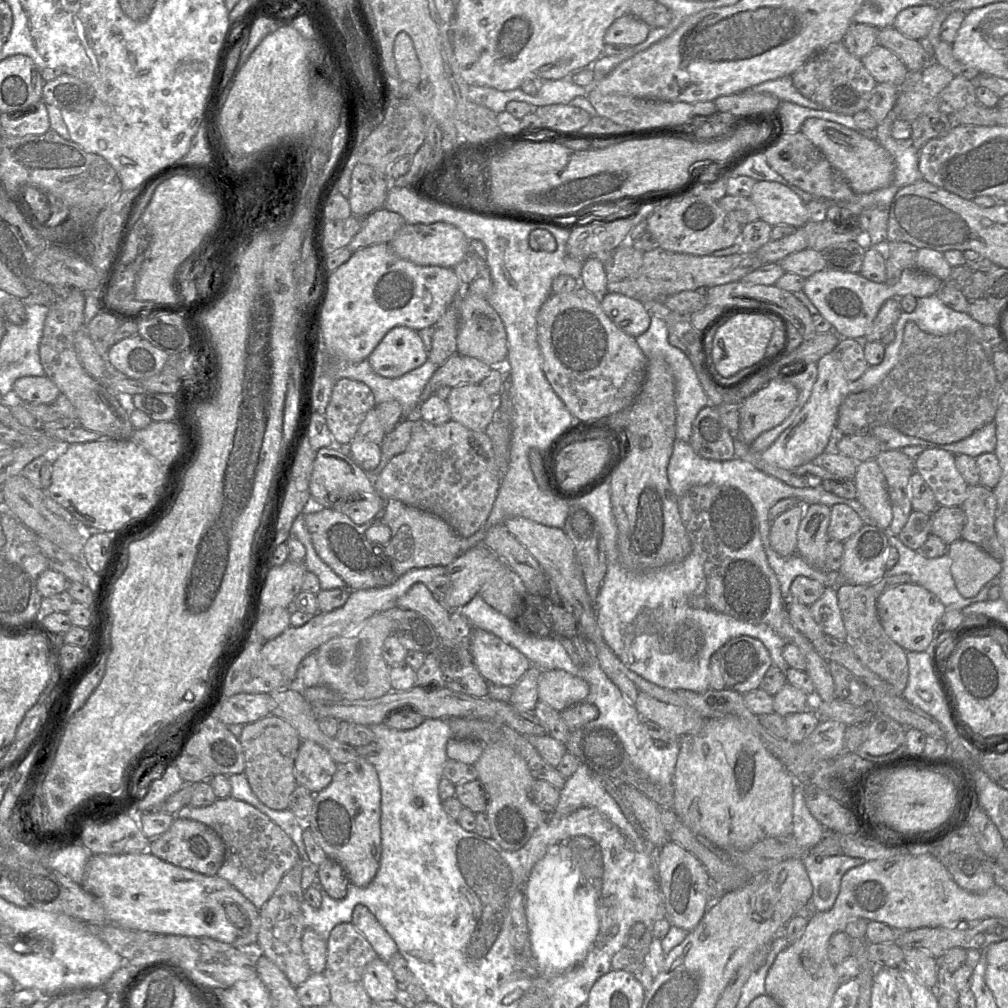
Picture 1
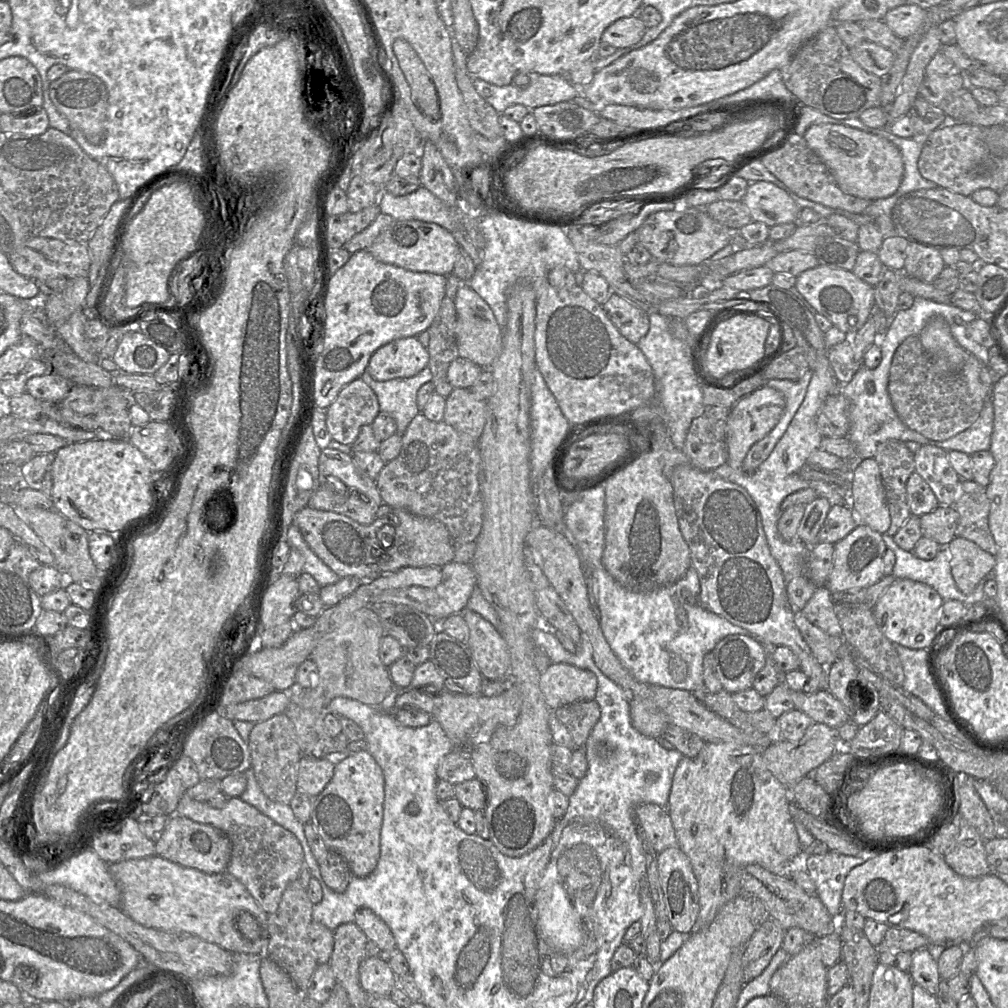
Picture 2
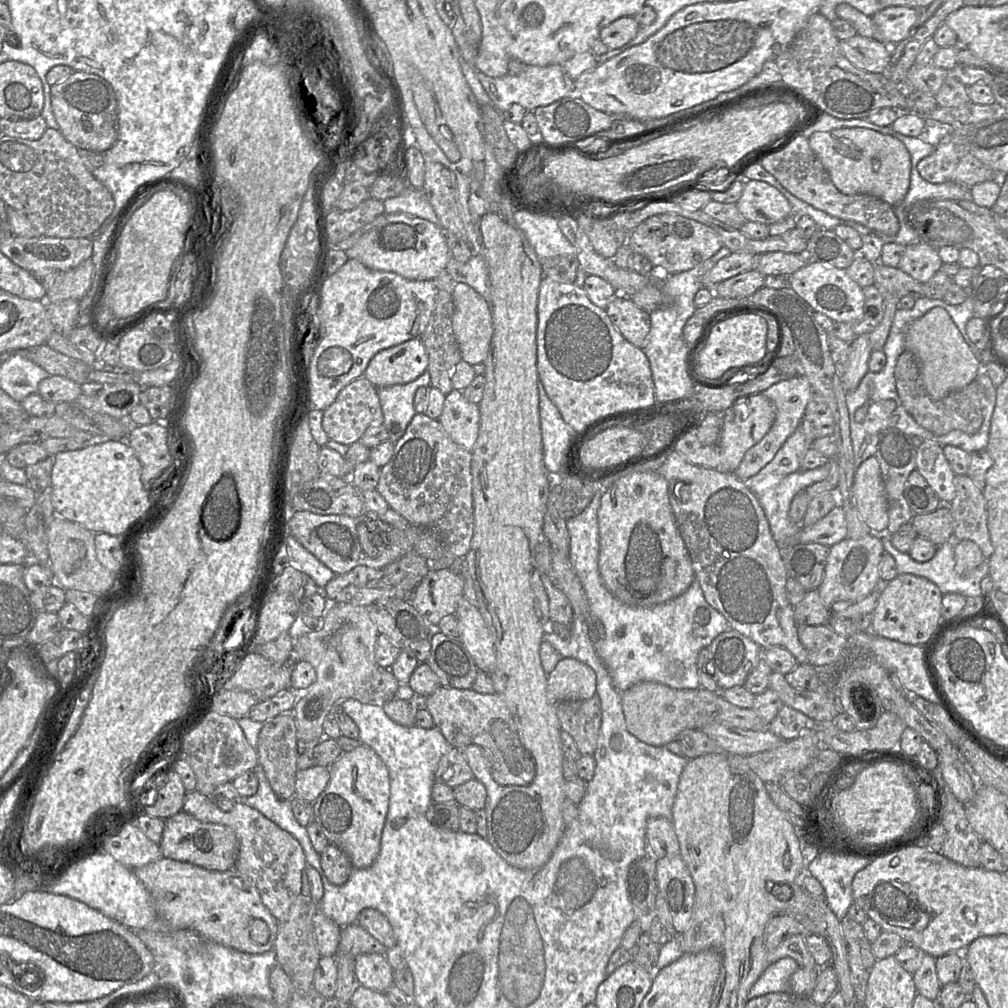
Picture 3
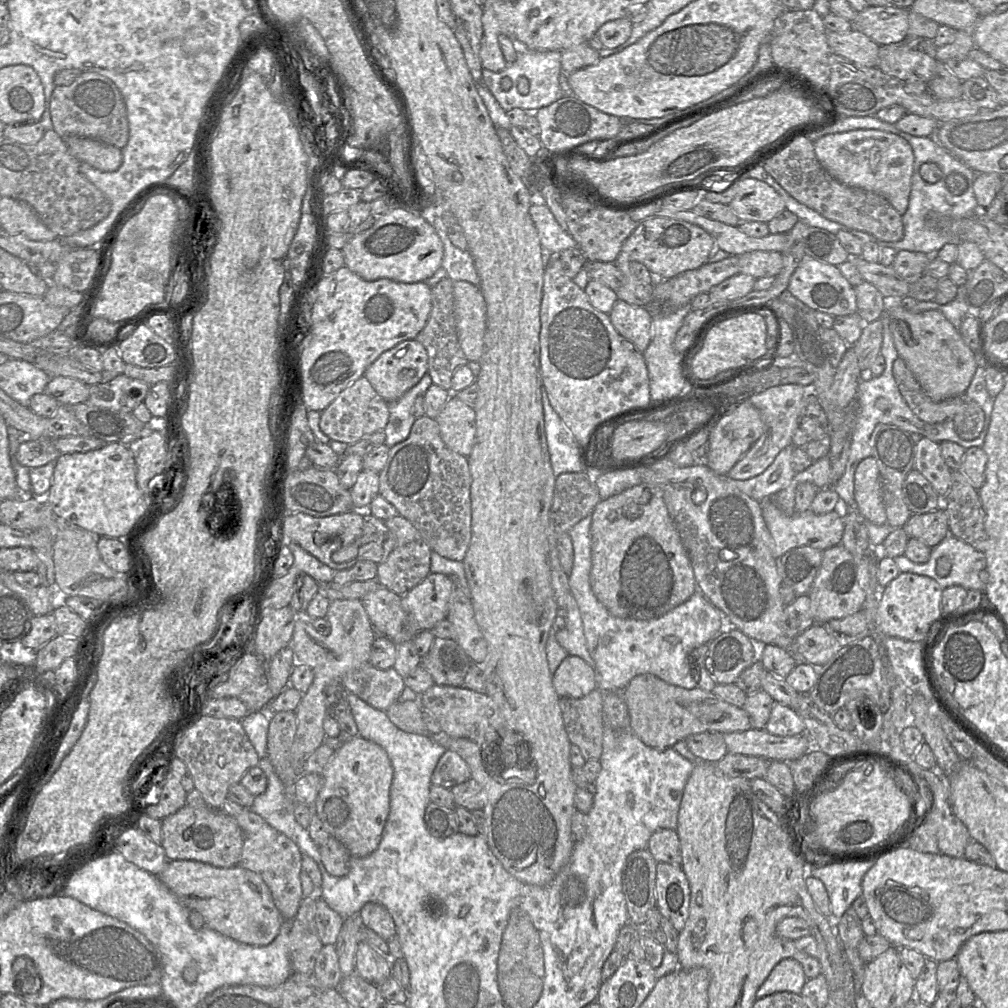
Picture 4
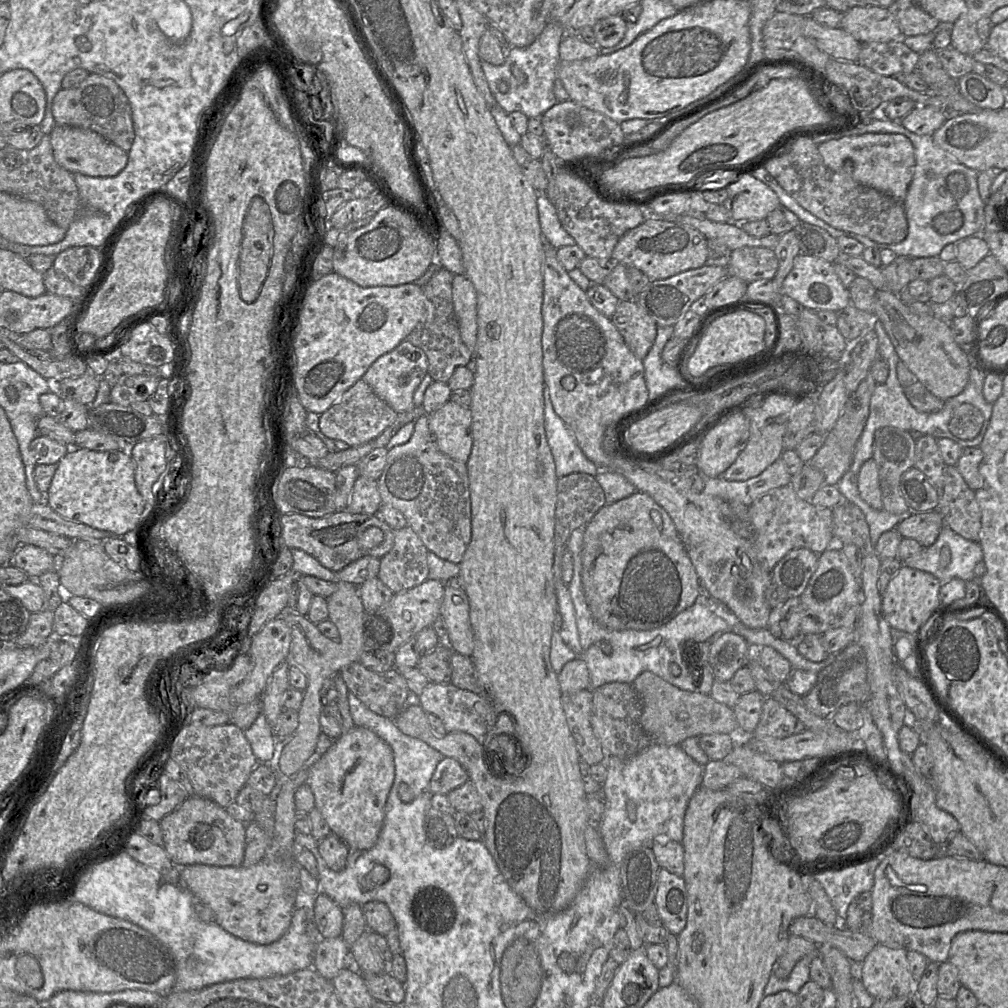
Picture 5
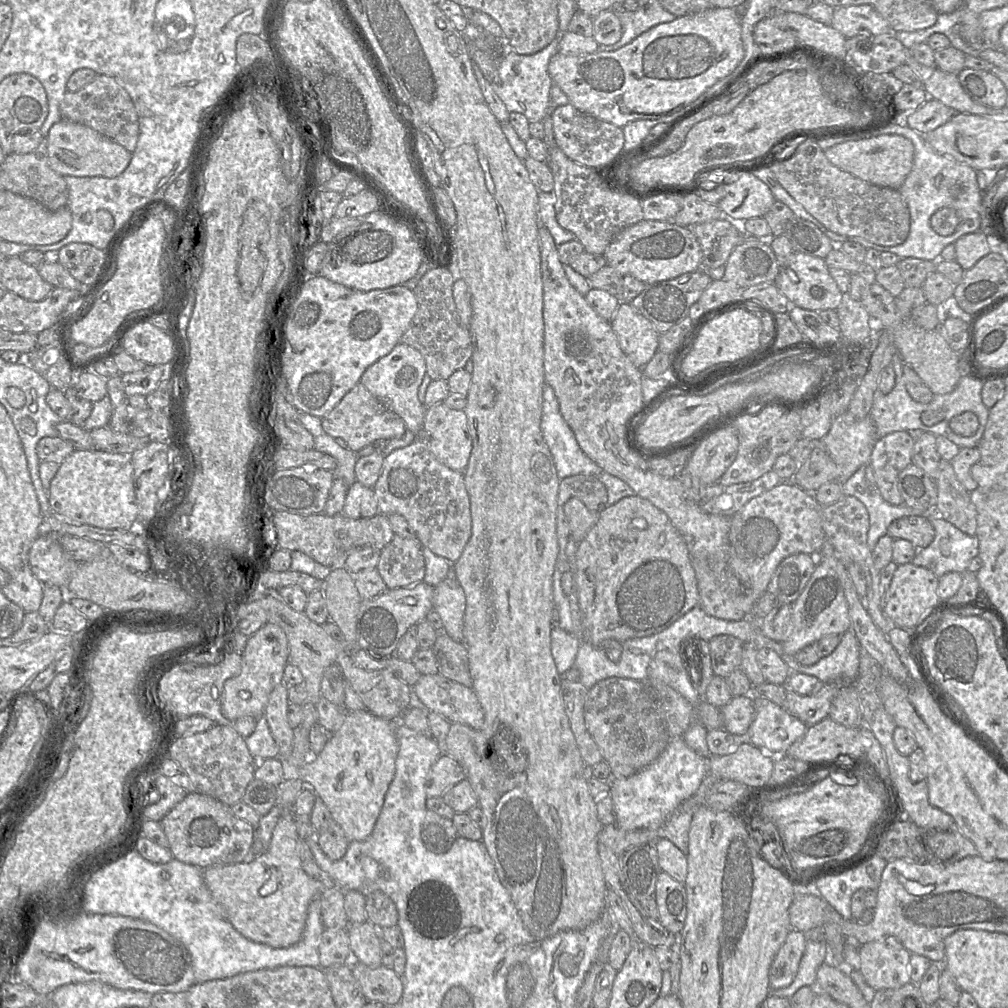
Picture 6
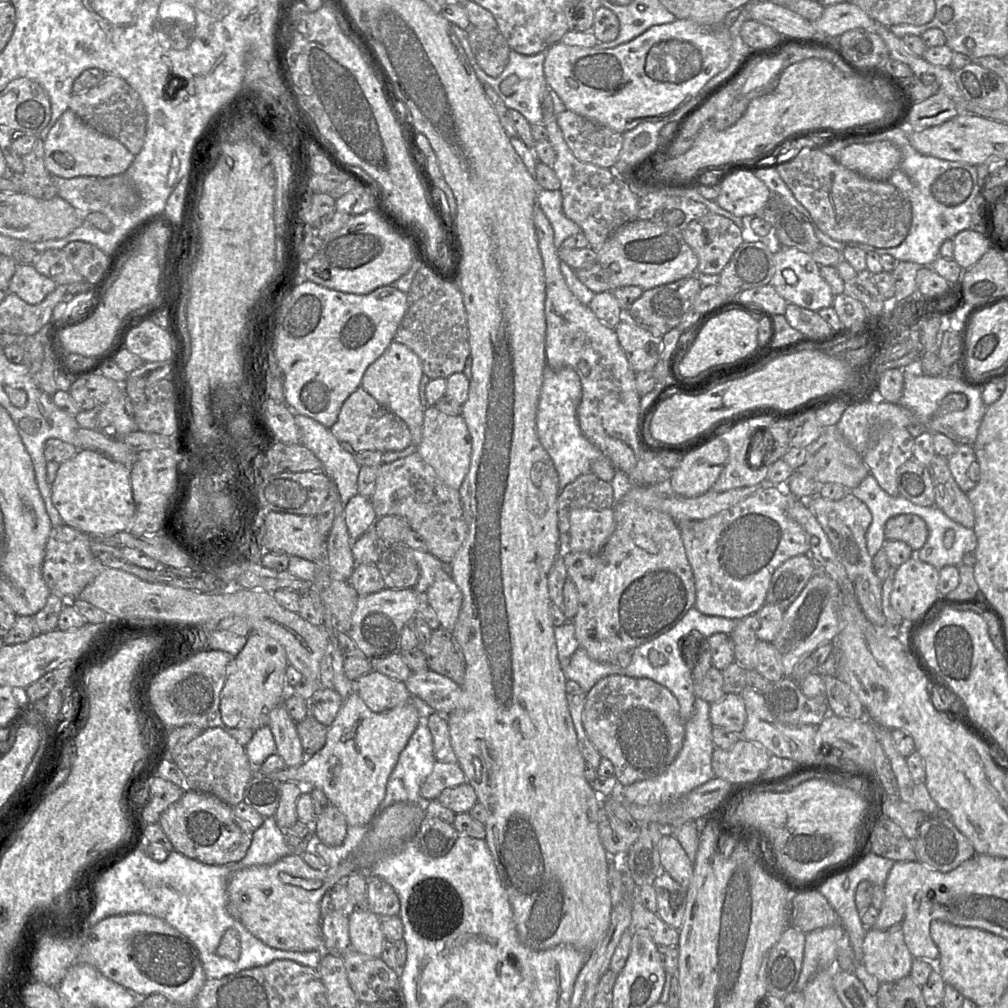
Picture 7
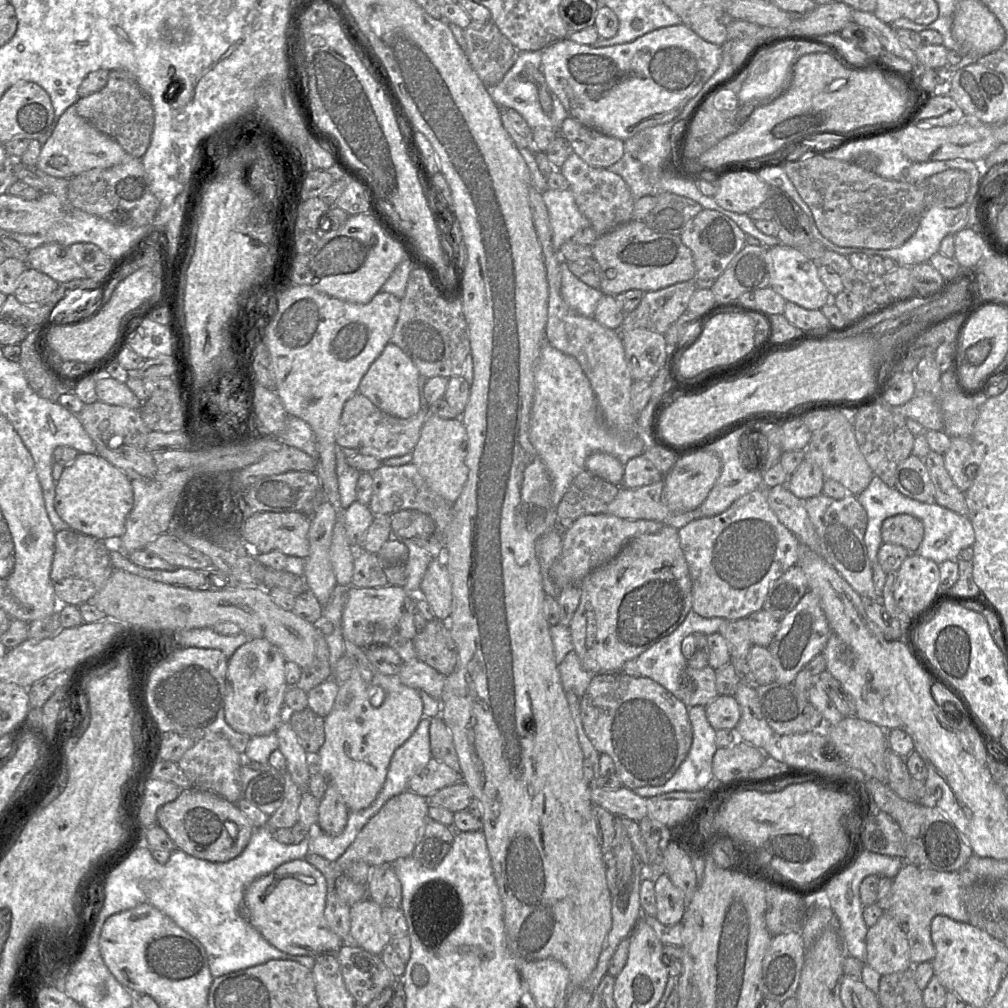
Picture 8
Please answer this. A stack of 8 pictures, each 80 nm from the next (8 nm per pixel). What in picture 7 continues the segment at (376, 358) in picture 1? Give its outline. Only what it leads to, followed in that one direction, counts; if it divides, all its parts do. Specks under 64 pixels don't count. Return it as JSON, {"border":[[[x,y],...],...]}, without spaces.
{"border":[[[392,341],[384,353],[367,367],[361,380],[361,387],[367,393],[406,423],[414,445],[419,445],[422,440],[425,408],[420,402],[419,387],[423,374],[418,356],[406,345]]]}

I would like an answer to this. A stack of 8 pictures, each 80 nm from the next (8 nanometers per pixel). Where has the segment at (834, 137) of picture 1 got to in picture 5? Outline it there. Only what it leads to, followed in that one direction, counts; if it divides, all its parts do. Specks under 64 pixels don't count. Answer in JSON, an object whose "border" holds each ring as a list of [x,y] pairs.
{"border":[[[892,133],[844,136],[819,144],[818,151],[828,169],[848,174],[856,182],[889,194],[904,203],[916,164],[914,147],[906,136]]]}

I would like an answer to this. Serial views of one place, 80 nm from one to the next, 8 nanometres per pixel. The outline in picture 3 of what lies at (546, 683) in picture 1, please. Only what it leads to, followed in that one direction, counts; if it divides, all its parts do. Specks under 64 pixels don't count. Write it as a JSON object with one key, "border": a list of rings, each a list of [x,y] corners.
{"border":[[[562,658],[547,675],[547,694],[555,704],[590,699],[596,694],[596,674],[576,659]]]}

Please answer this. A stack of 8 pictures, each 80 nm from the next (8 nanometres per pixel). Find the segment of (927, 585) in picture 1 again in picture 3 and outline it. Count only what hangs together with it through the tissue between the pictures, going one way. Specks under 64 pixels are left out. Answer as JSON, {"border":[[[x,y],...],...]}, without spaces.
{"border":[[[885,530],[885,533],[873,533],[879,539],[881,539],[884,550],[893,556],[896,563],[896,570],[898,574],[912,574],[915,576],[923,577],[932,583],[934,583],[941,593],[959,593],[965,597],[975,597],[982,594],[980,583],[981,580],[989,574],[989,561],[984,561],[974,570],[969,577],[960,577],[954,570],[955,559],[954,559],[954,546],[957,543],[955,538],[949,539],[946,543],[937,547],[937,551],[933,558],[926,562],[917,562],[913,560],[908,553],[902,553],[897,550],[890,541],[890,534]]]}

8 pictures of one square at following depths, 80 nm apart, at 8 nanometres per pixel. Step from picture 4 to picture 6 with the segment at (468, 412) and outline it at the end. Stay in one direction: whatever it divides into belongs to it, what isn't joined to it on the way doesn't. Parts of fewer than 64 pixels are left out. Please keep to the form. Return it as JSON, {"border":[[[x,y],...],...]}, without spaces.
{"border":[[[438,403],[426,408],[423,429],[431,453],[448,468],[464,473],[472,451],[465,412]]]}

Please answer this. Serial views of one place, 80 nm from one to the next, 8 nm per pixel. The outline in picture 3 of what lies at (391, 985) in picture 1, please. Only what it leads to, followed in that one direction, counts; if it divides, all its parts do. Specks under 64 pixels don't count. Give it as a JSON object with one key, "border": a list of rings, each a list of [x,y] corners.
{"border":[[[364,953],[355,957],[358,985],[385,993],[394,984],[393,969],[384,955]]]}

